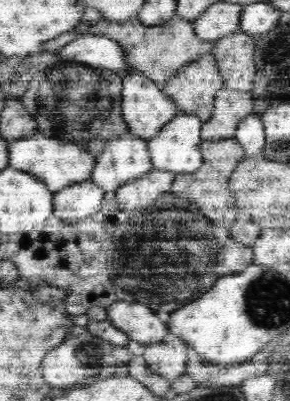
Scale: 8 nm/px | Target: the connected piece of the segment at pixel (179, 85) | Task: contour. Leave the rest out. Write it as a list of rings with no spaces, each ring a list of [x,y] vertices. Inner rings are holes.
[[[208,54],[181,67],[161,85],[161,89],[182,113],[197,116],[205,122],[213,116],[216,94],[223,84],[220,67],[213,54]]]

